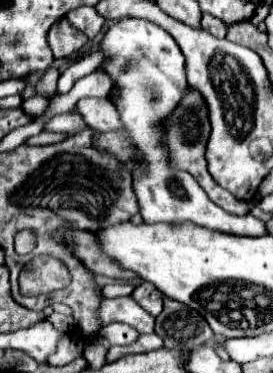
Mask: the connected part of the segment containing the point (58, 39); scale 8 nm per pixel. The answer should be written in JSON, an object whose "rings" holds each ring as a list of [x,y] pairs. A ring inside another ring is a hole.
{"rings":[[[66,18],[58,20],[48,32],[48,44],[54,52],[54,58],[66,58],[78,52],[88,42],[86,34],[76,30]]]}

